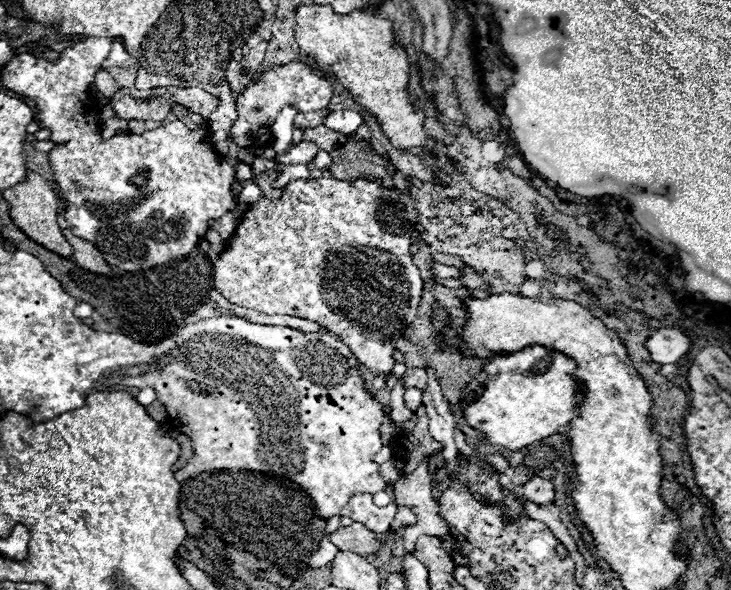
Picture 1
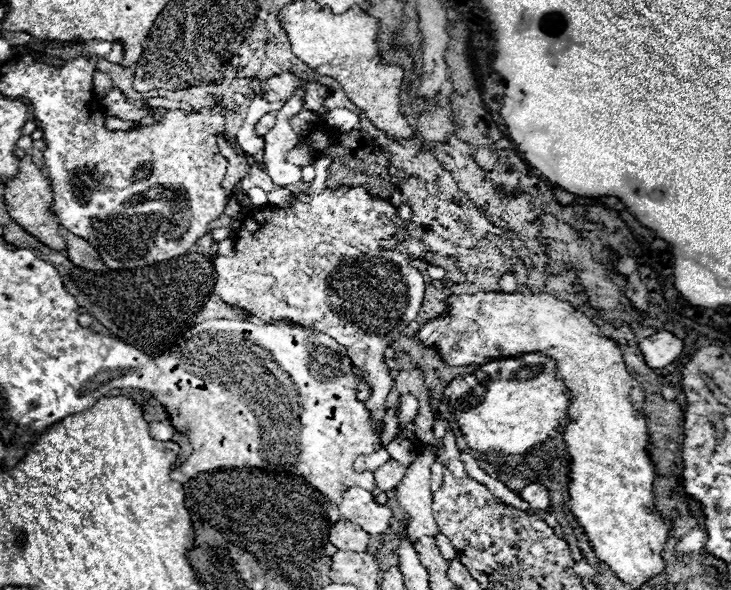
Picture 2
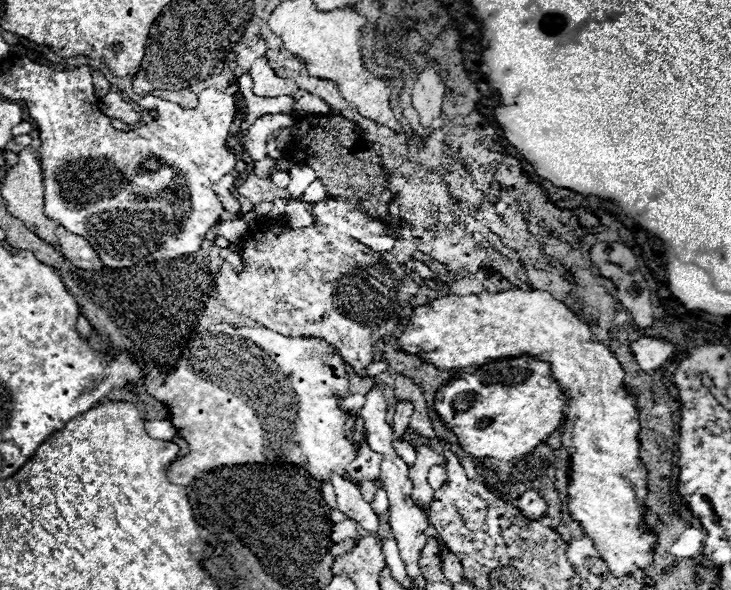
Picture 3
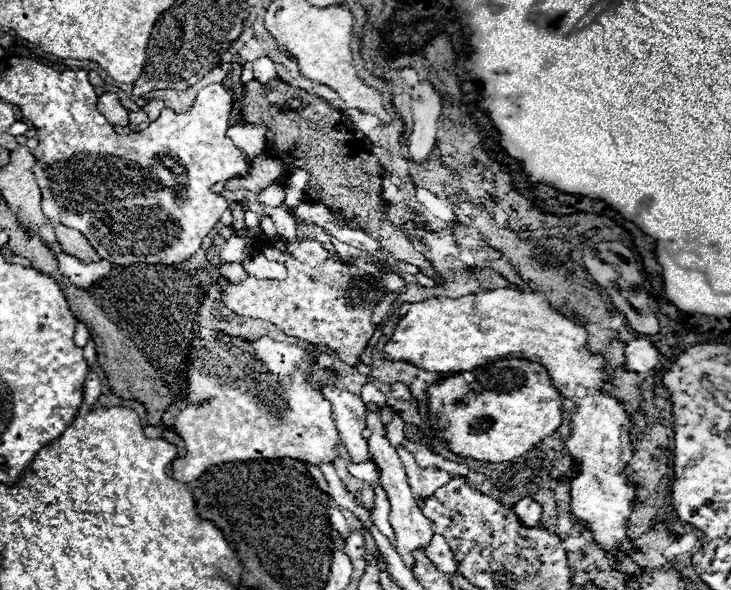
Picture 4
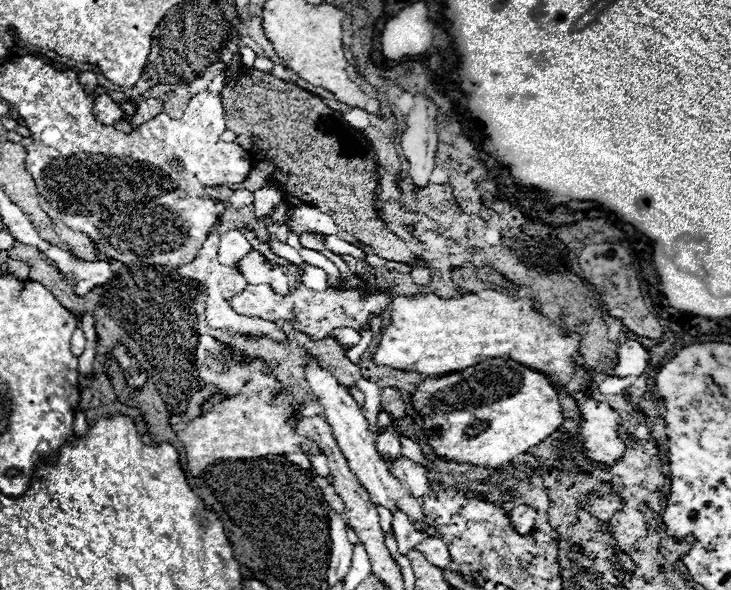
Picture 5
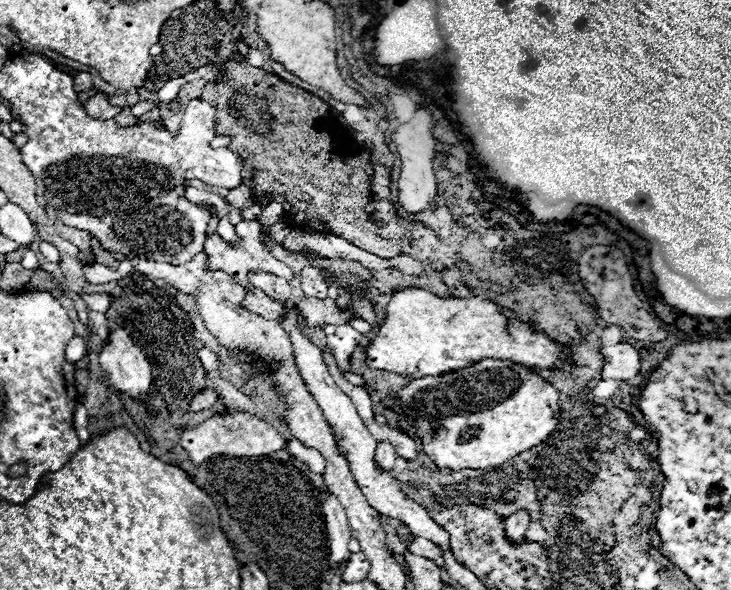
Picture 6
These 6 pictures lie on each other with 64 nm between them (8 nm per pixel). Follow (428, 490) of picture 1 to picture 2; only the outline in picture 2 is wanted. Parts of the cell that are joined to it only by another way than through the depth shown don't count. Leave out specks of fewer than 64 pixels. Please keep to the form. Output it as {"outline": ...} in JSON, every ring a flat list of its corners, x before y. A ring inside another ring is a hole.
{"outline":[[420,448,416,460,406,470,406,480,398,486,398,502,408,512,408,538,416,542,420,536,436,536,438,528,432,518,432,490,430,490,430,466,436,462,436,454]]}

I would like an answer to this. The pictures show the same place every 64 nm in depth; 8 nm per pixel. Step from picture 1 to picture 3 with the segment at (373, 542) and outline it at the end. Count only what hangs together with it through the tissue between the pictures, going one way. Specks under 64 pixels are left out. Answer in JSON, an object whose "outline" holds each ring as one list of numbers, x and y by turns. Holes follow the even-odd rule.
{"outline":[[344,520,344,522,336,524,336,526,332,528,332,534,330,534,332,542,336,542,336,544,342,542,342,540,346,540,346,538,352,538,352,536,360,536,360,534,358,534,358,530,356,530,356,524,350,522,350,520]]}

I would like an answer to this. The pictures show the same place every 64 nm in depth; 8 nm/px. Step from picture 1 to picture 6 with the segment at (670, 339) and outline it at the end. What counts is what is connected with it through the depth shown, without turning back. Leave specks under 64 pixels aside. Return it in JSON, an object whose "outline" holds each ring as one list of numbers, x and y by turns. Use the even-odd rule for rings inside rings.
{"outline":[[618,342,614,346,600,348,604,356,602,380,628,380,640,374,640,354,626,342]]}

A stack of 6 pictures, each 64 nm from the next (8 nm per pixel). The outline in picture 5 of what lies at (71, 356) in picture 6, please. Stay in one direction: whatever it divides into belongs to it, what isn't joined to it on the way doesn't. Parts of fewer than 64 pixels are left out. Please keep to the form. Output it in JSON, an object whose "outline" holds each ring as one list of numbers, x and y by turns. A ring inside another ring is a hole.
{"outline":[[78,328,78,330,74,332,74,336,72,336,70,350,72,350,72,354,74,354,74,356,80,356,80,354,84,352,84,348,86,348,86,338,84,338,82,328]]}

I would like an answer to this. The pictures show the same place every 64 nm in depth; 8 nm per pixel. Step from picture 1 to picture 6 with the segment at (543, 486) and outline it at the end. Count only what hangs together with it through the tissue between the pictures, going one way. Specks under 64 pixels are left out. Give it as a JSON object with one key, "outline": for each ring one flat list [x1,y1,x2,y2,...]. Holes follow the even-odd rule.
{"outline":[[516,512,510,518,506,518,504,524,506,524,504,534,508,536,508,540,524,540,524,532,530,524,530,516,526,512]]}

